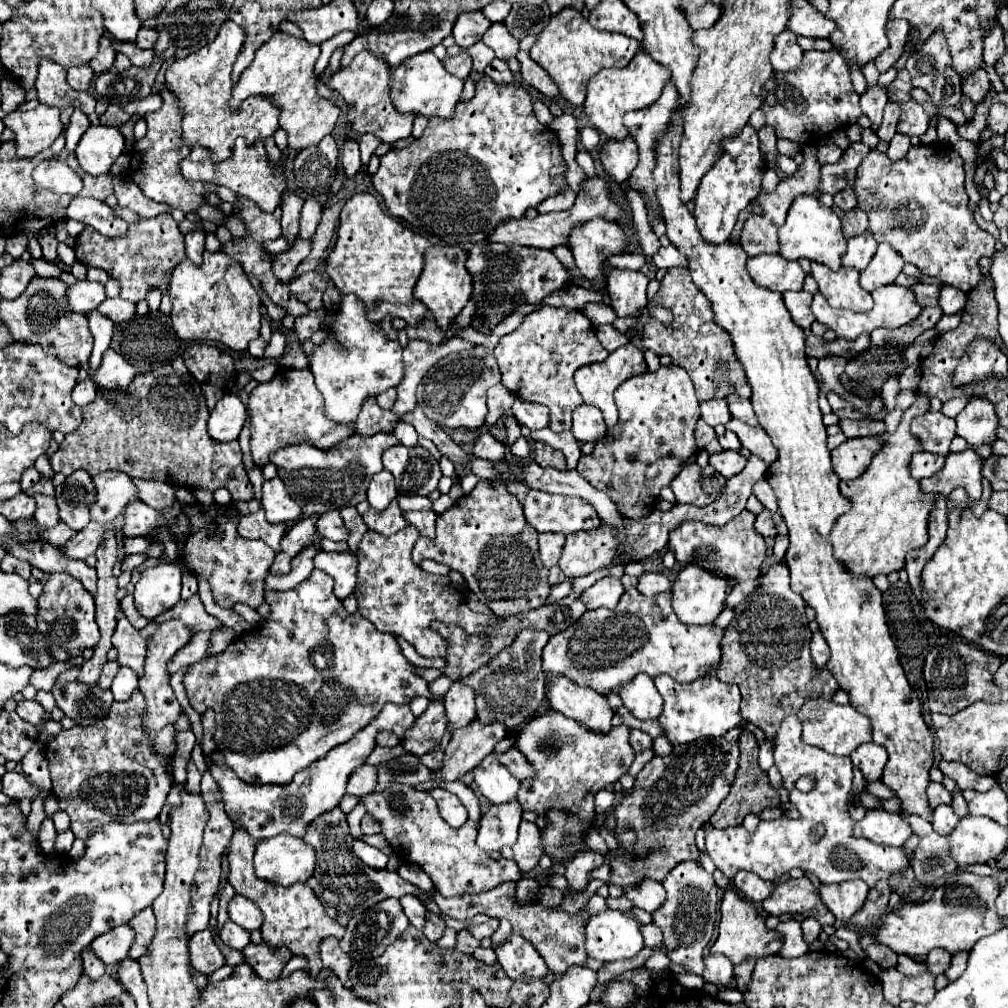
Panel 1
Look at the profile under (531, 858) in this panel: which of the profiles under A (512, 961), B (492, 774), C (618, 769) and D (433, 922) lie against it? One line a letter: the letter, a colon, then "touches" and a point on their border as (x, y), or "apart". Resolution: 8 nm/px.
A: apart
B: apart
C: touches (542, 843)
D: apart

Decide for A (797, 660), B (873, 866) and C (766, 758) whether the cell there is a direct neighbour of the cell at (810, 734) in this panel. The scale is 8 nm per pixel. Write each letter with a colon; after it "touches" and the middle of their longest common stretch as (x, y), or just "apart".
A: touches (810, 699)
B: touches (816, 745)
C: apart

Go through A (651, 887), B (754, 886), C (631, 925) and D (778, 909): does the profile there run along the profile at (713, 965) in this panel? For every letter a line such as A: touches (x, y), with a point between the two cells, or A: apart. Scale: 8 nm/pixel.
A: apart
B: apart
C: apart
D: apart

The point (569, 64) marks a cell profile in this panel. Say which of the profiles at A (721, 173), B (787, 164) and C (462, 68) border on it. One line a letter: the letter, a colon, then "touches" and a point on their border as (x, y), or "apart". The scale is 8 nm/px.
A: apart
B: apart
C: apart

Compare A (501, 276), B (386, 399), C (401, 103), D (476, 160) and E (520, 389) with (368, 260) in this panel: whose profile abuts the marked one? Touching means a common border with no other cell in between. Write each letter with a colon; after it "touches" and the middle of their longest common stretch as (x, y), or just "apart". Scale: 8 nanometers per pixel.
A: apart
B: apart
C: apart
D: touches (384, 207)
E: apart

